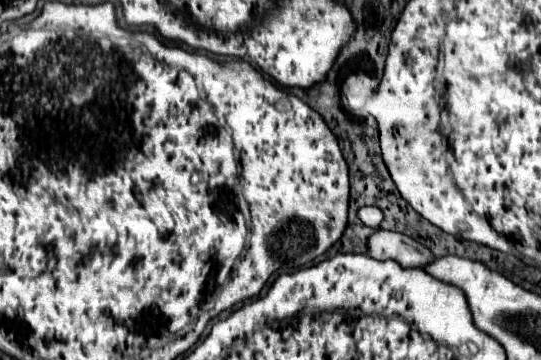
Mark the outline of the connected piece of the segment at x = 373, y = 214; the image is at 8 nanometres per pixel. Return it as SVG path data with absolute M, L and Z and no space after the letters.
M363 206L363 208L359 208L357 216L369 228L379 228L379 224L383 220L383 214L381 214L381 210L377 206Z

